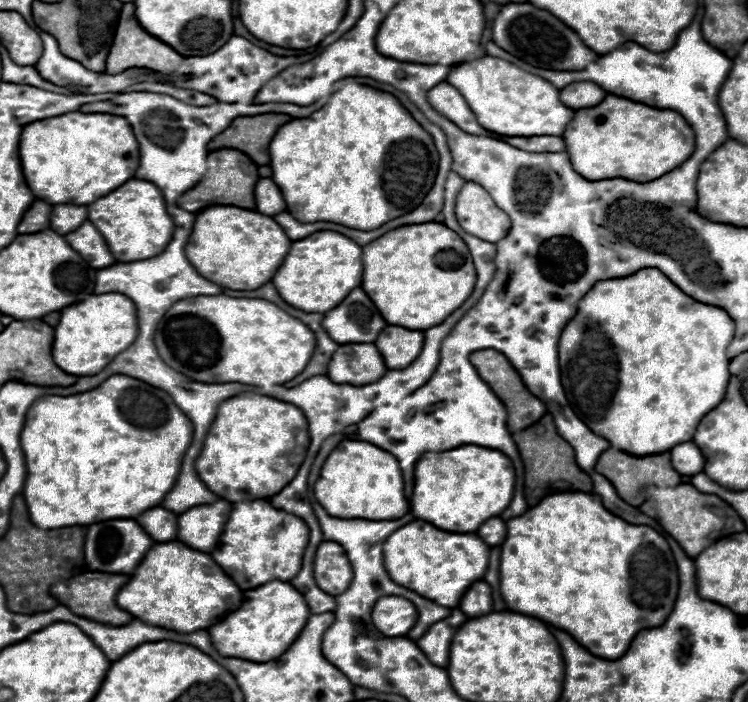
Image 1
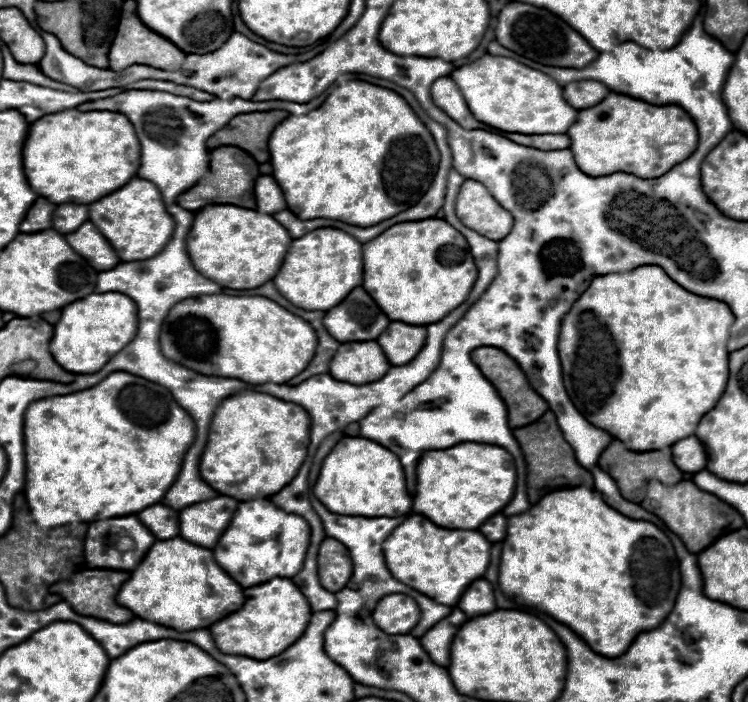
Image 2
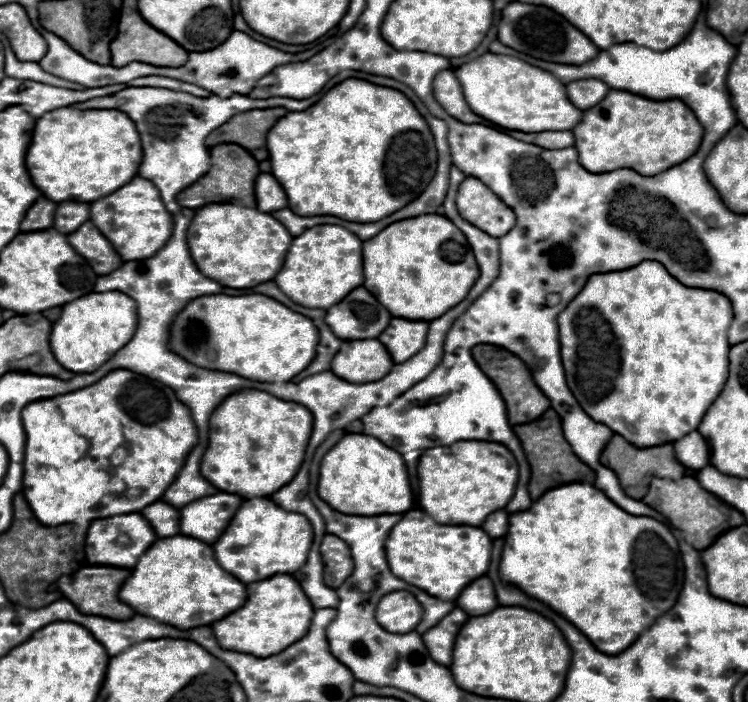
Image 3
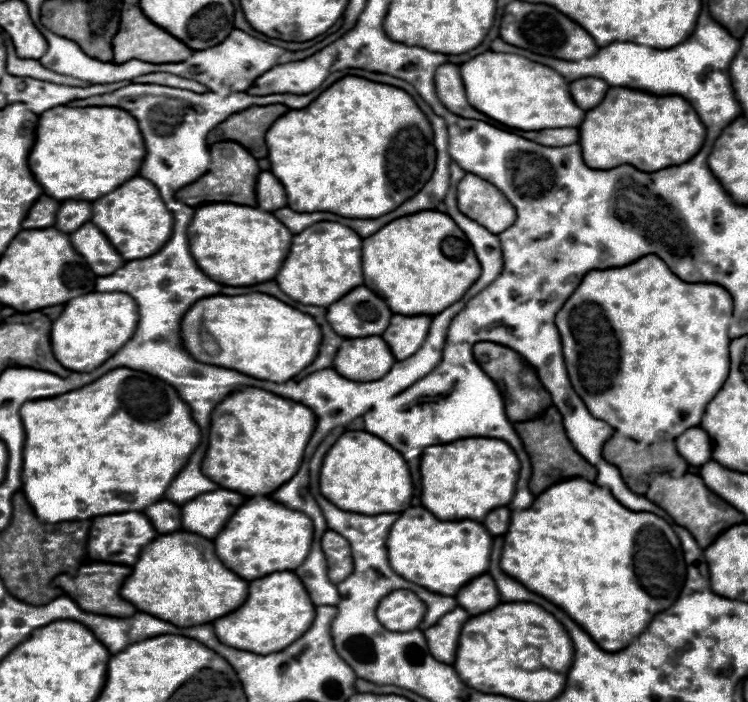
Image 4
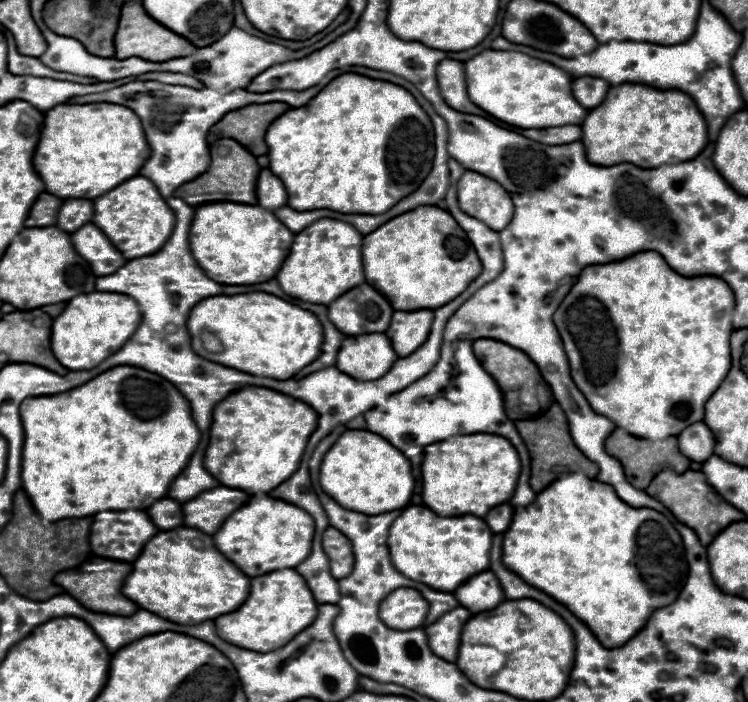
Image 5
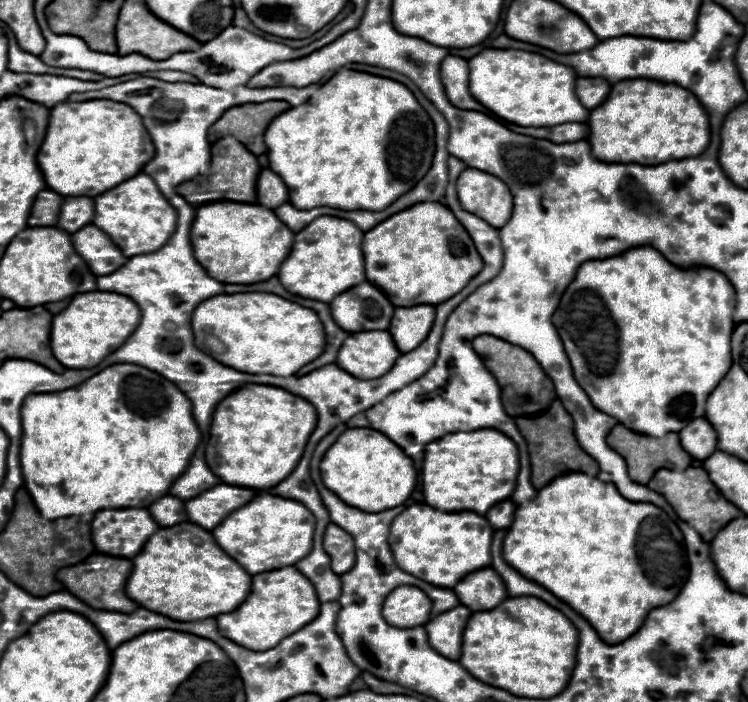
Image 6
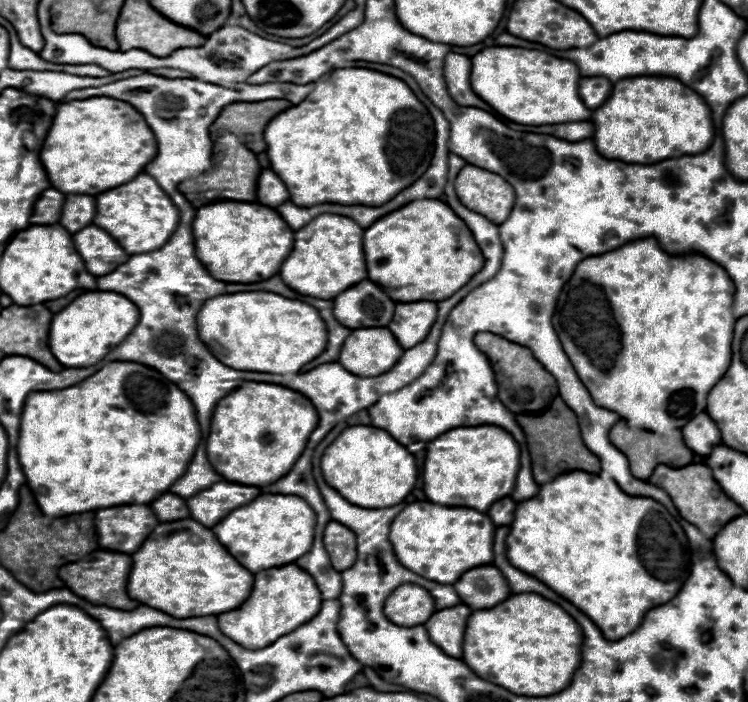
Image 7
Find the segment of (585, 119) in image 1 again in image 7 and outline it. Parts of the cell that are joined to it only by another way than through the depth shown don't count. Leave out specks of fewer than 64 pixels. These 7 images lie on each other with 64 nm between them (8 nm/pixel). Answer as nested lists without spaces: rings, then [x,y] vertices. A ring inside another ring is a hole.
[[[624,78],[612,88],[610,98],[592,112],[596,124],[594,144],[606,158],[620,158],[634,164],[654,164],[664,158],[700,154],[714,140],[712,112],[692,88],[680,80],[660,78]]]

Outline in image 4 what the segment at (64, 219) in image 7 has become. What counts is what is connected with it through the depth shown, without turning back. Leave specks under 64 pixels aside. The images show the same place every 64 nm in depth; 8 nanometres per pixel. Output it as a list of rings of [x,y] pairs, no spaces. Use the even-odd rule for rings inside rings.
[[[68,200],[62,202],[58,212],[56,212],[56,228],[60,232],[72,234],[76,232],[82,224],[90,222],[92,218],[92,202],[84,202],[84,200]]]

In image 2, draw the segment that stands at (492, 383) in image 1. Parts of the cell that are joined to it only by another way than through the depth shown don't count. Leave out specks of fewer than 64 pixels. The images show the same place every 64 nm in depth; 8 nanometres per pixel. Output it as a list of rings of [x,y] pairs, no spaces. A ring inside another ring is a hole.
[[[476,348],[472,352],[472,360],[480,368],[480,372],[492,382],[492,386],[498,390],[500,398],[506,402],[508,422],[510,422],[512,430],[520,428],[520,426],[526,426],[526,424],[532,424],[534,420],[538,420],[548,410],[548,402],[528,384],[528,378],[522,372],[522,368],[504,350],[498,350],[498,348]]]

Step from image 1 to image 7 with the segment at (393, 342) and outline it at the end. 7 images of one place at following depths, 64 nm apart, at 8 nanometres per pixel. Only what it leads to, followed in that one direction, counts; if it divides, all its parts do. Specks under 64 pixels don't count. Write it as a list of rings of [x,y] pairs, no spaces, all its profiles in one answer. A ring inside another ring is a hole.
[[[408,302],[396,304],[396,316],[392,318],[392,324],[388,324],[388,328],[394,332],[396,340],[400,342],[400,346],[412,348],[414,344],[422,342],[434,320],[436,320],[436,312],[438,312],[438,304],[436,302]]]

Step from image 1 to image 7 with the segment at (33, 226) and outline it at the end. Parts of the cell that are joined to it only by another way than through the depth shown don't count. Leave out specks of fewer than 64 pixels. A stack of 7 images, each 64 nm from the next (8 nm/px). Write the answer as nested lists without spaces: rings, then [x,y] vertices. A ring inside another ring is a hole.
[[[48,188],[44,196],[36,202],[36,208],[32,212],[32,224],[56,224],[62,214],[66,194],[58,192],[56,188]]]

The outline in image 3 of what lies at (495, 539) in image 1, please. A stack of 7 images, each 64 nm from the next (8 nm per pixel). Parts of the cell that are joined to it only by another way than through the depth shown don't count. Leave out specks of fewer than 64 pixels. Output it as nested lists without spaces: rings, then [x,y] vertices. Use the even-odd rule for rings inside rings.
[[[502,510],[500,514],[502,514],[500,520],[498,520],[498,516],[494,514],[494,516],[488,516],[486,522],[482,524],[484,532],[488,532],[488,536],[492,536],[492,538],[500,538],[500,536],[504,536],[506,530],[508,530],[508,512]]]

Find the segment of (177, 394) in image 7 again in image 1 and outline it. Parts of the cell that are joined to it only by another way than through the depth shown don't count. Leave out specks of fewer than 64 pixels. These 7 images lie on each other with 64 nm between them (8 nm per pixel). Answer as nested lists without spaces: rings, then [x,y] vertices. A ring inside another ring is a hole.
[[[114,374],[88,392],[38,398],[26,414],[20,438],[28,468],[22,496],[30,520],[42,530],[52,530],[116,518],[138,518],[148,508],[160,506],[172,490],[182,456],[192,444],[192,434],[190,418],[174,404],[168,392],[126,374]]]

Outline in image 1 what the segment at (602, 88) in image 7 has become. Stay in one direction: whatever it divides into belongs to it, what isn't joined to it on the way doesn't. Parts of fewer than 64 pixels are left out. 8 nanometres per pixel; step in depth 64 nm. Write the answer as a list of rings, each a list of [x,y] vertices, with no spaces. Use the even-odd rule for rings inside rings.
[[[572,82],[560,90],[560,100],[568,104],[568,108],[590,108],[600,104],[606,98],[606,92],[592,82]]]

